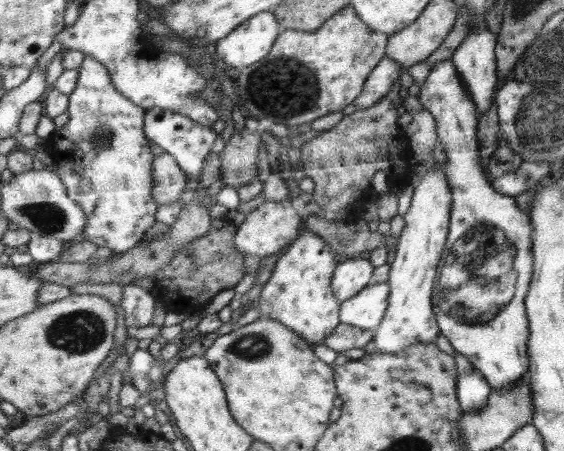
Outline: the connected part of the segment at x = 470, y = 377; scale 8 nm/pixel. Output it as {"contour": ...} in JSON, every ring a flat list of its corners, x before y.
{"contour":[[455,352,455,359,459,359,459,370,463,371,463,379,459,381,459,403,463,403,463,411,479,411,487,405,493,391,483,375,474,367,465,355]]}

